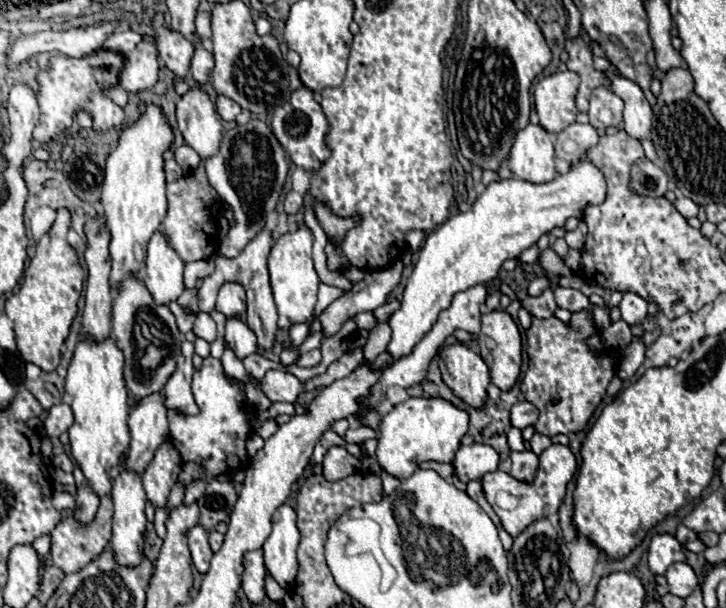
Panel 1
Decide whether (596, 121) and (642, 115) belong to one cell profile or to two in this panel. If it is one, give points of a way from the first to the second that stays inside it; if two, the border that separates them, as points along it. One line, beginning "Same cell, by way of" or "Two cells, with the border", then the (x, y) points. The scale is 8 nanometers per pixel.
Two cells, with the border (608, 85), (612, 93), (615, 93), (624, 101), (622, 127)

